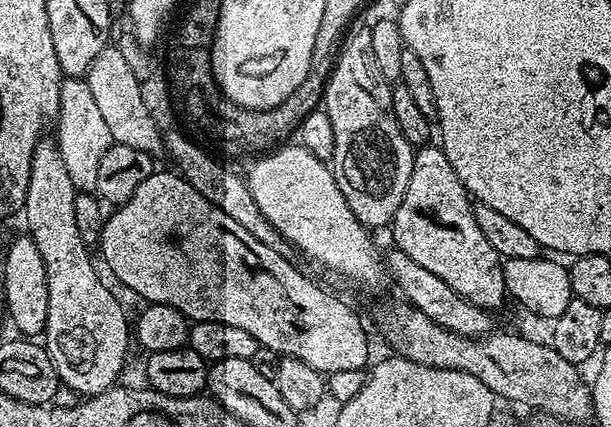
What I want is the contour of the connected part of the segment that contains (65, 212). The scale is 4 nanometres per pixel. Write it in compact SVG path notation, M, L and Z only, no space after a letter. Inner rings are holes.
M41 138L36 144L22 217L28 223L27 235L38 246L38 254L42 254L48 275L50 306L43 339L61 385L85 398L102 394L121 379L128 340L130 344L130 316L128 320L119 298L104 285L92 265L90 246L78 234L74 219L77 190L66 172L57 141L48 139Z

